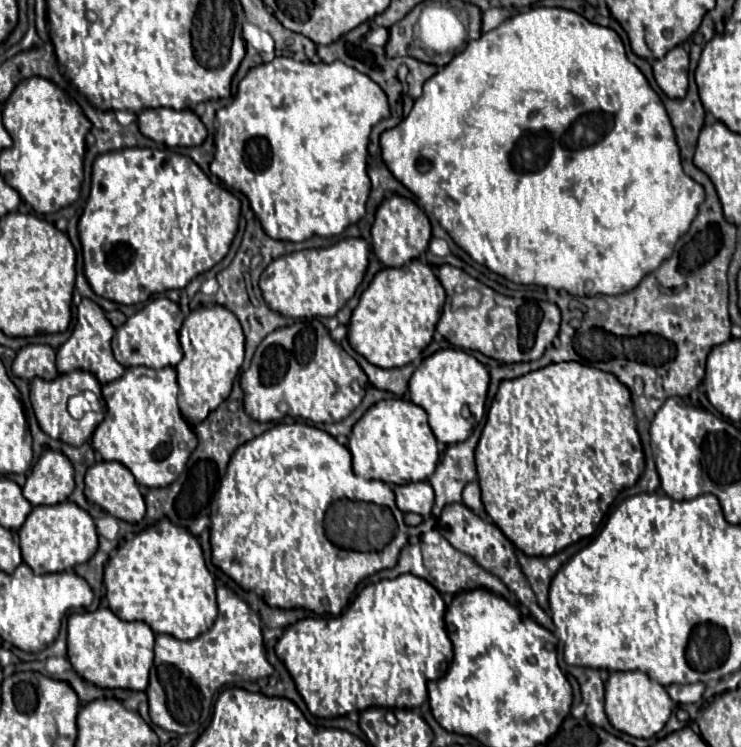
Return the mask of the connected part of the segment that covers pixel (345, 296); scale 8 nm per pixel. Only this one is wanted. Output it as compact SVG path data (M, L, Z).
M343 238L329 248L305 249L273 260L261 274L263 298L279 314L291 318L335 316L357 292L369 264L369 244L363 238Z

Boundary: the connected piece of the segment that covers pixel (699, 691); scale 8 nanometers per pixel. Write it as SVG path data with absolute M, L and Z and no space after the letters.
M695 682L695 684L671 684L667 688L669 696L673 702L677 704L693 704L703 696L705 684L703 682Z

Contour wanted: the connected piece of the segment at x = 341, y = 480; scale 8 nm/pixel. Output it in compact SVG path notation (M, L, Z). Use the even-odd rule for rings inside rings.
M293 422L293 424L277 424L273 426L271 430L267 430L265 434L245 442L243 446L239 446L229 462L229 468L227 468L227 474L225 478L221 480L221 486L215 494L215 497L210 506L210 544L213 548L213 564L217 568L221 568L227 576L231 576L243 590L253 590L255 594L259 594L269 606L275 606L275 608L305 608L305 610L311 610L315 614L341 614L343 608L349 604L349 598L351 594L355 592L357 584L367 578L367 576L373 576L375 572L379 570L385 570L385 568L393 568L397 564L397 558L399 558L399 550L403 548L405 544L405 538L409 538L411 534L425 534L429 528L433 528L433 518L429 518L427 522L419 524L419 526L407 526L405 520L403 520L403 512L397 508L395 504L395 494L393 490L381 482L381 480L371 480L371 478L363 478L363 476L357 476L351 468L351 454L347 450L347 446L339 444L331 434L327 434L325 430L319 430L315 426L309 426L309 424L301 424L301 422ZM337 500L333 506L331 506L331 512L325 514L325 510L329 508L329 504ZM391 510L399 522L399 534L397 534L397 522L391 514ZM333 542L337 542L341 548L347 548L345 550L345 556L339 556L339 550Z

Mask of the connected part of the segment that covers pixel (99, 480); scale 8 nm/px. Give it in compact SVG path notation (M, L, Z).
M107 460L95 462L85 474L85 496L89 502L99 504L105 512L109 512L119 520L139 522L145 516L143 494L139 492L139 486L129 468L125 468L121 462L107 462Z

